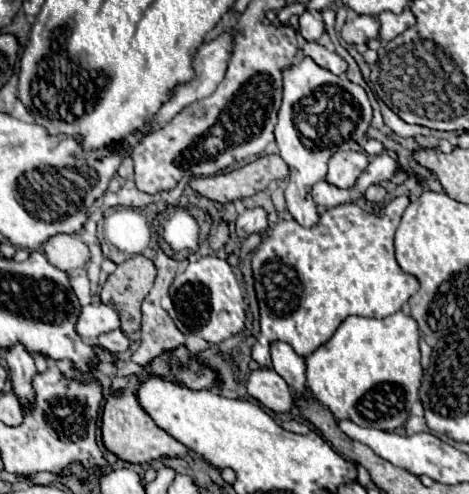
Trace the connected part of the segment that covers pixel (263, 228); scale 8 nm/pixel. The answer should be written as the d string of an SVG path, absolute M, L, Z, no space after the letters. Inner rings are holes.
M262 208L244 210L236 220L236 234L242 240L246 240L250 234L266 234L266 232L268 232L268 222L266 222L266 212Z

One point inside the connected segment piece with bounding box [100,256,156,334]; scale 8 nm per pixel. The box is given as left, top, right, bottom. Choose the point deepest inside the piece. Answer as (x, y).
(124, 290)

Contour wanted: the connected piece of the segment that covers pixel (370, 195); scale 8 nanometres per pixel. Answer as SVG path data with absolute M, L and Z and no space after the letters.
M370 186L368 190L366 190L366 200L370 200L370 202L374 202L374 204L384 204L386 202L386 190L382 188L382 186Z

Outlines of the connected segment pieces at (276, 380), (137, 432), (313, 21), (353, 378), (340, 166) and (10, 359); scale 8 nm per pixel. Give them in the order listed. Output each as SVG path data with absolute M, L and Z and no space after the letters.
M270 368L254 370L246 380L246 390L252 398L276 414L286 414L294 406L290 386Z
M146 374L114 378L110 394L104 404L104 412L102 412L102 442L104 442L104 446L114 456L118 456L120 460L130 462L130 464L148 464L162 456L176 458L176 456L182 456L188 452L188 448L184 444L180 444L170 434L160 430L152 422L152 418L140 408L138 400L136 400L136 388L144 376Z
M304 10L304 14L298 16L300 18L300 26L298 26L298 34L308 40L308 42L316 42L322 32L324 32L324 22L318 14L310 12L310 10Z
M402 312L380 320L348 316L326 344L306 356L306 386L314 394L314 398L320 400L338 420L352 420L358 426L392 432L406 422L410 406L418 400L418 388L422 380L418 340L420 330L416 322Z
M336 152L328 162L328 176L326 182L336 188L352 188L356 184L356 178L366 170L368 158L362 152Z
M14 346L6 354L6 364L8 364L8 374L12 382L12 392L16 394L20 406L24 410L32 410L32 402L36 400L36 392L32 386L32 378L36 376L36 366L34 358L24 350L24 346Z

